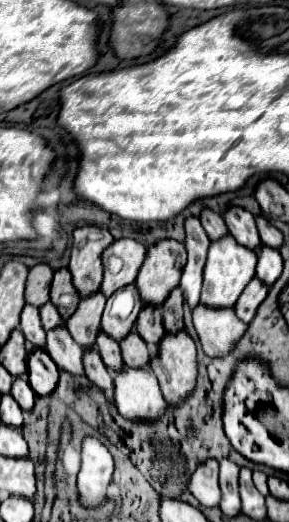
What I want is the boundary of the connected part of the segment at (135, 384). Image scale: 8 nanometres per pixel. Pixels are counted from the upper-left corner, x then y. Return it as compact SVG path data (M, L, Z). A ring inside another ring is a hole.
M123 365L119 371L111 371L113 377L113 399L119 413L127 419L149 421L159 417L167 401L159 391L155 375L151 375L149 367L127 367Z

